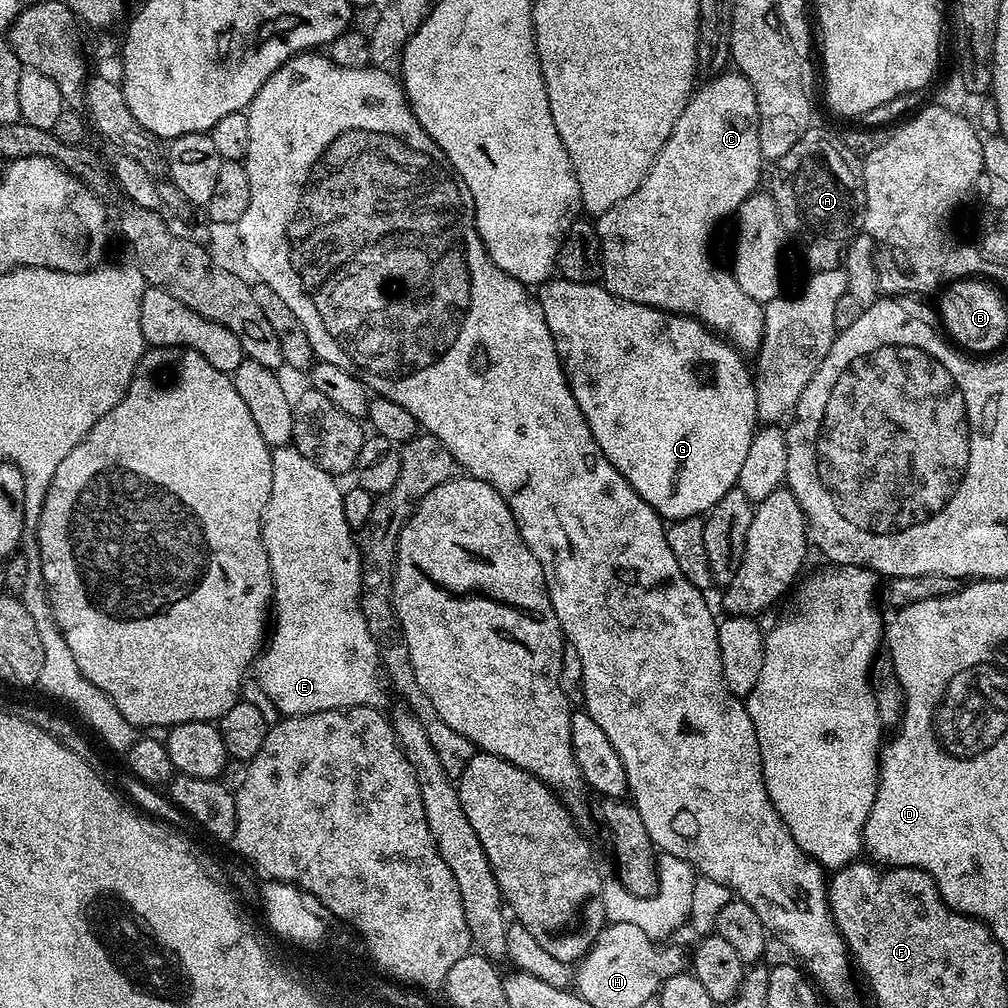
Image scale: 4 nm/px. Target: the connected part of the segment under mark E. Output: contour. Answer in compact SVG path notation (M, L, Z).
M285 446L283 448L272 449L272 485L270 486L270 498L266 502L266 510L262 514L262 538L264 539L264 549L268 555L268 561L270 562L270 570L272 571L272 604L274 605L274 619L270 624L270 631L266 636L266 643L263 645L262 651L257 655L254 661L254 683L258 686L262 686L262 694L267 694L270 697L270 702L274 702L276 711L280 713L281 717L285 716L305 716L306 714L318 714L319 712L325 712L326 710L343 710L346 708L380 708L383 705L384 700L384 684L380 681L382 677L382 665L380 662L380 651L378 646L374 642L374 638L370 638L370 630L366 630L366 618L364 617L364 611L360 605L360 587L362 586L362 562L360 561L360 546L357 537L354 535L354 529L352 529L347 520L346 514L342 510L342 502L344 501L344 492L342 488L339 488L337 477L332 476L326 470L322 470L322 466L314 466L314 462L310 462L310 458L306 458L301 452L295 448L295 446Z

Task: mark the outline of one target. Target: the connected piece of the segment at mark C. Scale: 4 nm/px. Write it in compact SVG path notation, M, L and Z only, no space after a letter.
M725 70L718 76L705 79L693 91L688 100L686 110L682 110L682 114L678 118L678 122L674 126L666 146L662 146L658 158L650 166L642 186L638 186L638 190L634 190L634 194L630 194L630 198L618 202L618 206L614 206L595 221L596 232L600 235L600 249L602 250L602 287L607 292L623 300L661 308L664 312L676 312L679 316L692 316L712 329L713 332L719 334L728 343L734 345L741 354L755 354L760 351L760 343L764 337L764 309L761 304L754 302L754 298L750 298L750 294L742 294L738 282L734 282L731 271L727 267L715 268L712 265L712 235L715 234L716 227L727 216L729 219L739 210L747 196L751 196L753 192L761 187L760 171L766 167L766 161L762 153L760 153L760 143L758 142L759 121L758 102L754 98L754 90L743 74L735 70Z

